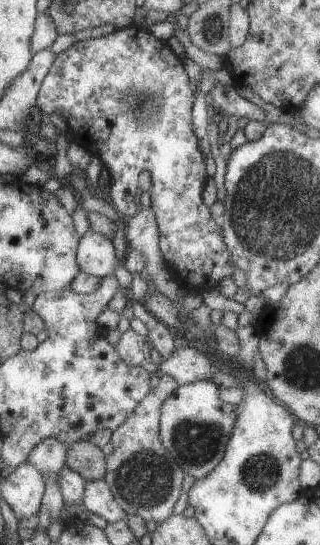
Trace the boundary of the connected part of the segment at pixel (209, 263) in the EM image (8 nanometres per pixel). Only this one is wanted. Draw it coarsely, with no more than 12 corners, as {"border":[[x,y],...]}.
{"border":[[138,24],[55,56],[36,106],[149,208],[181,289],[235,268],[181,58]]}

